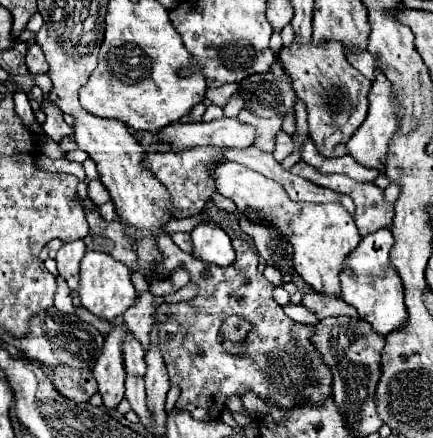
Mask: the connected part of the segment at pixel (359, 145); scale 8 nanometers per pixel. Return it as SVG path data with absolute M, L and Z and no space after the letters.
M376 72L376 80L372 82L368 102L370 102L368 116L362 122L362 126L354 132L354 136L346 142L346 148L348 148L348 154L358 164L362 164L366 168L374 168L378 172L384 172L384 160L386 160L386 154L388 154L388 144L390 144L392 136L396 134L396 130L402 124L402 116L400 116L398 106L396 106L396 96L392 92L392 84L384 76L384 72Z

